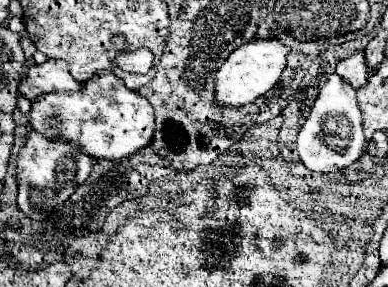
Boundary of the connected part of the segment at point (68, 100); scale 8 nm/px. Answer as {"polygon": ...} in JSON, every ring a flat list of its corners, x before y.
{"polygon":[[98,72,94,74,82,90,78,92,54,92,44,94,38,100,32,102,32,110,28,114,30,128,48,136,50,140,64,140,64,142,76,142,76,146,84,152,88,152,94,158,106,158,106,160,120,160,124,156,130,156,150,144,154,134,154,108,152,104,140,96,134,90,128,90,124,80,114,76,112,72]]}

